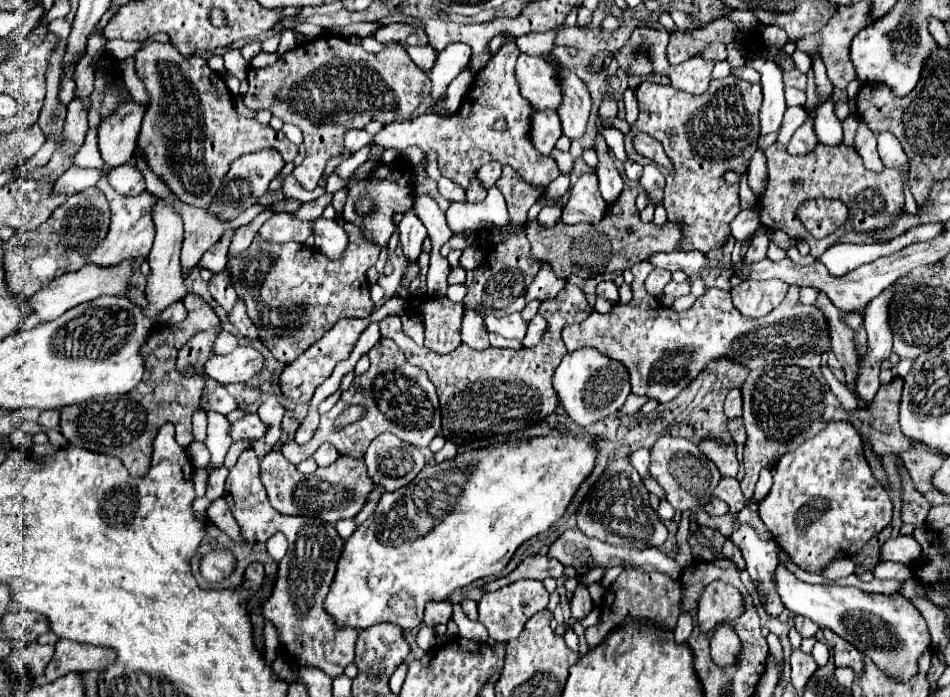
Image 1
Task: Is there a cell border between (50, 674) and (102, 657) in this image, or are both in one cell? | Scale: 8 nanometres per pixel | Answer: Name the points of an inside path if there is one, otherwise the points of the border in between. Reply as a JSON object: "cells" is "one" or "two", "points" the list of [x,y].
{"cells":"one","points":[[76,665]]}

